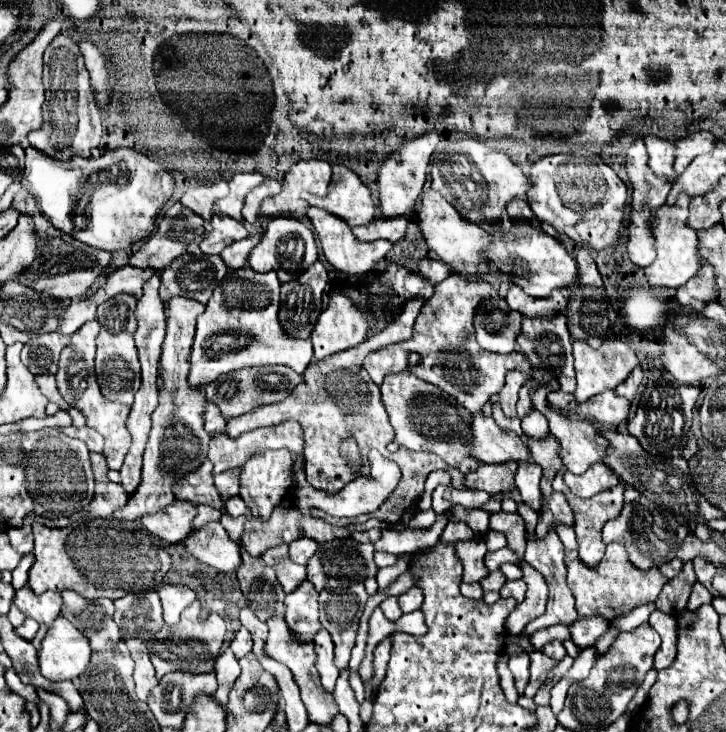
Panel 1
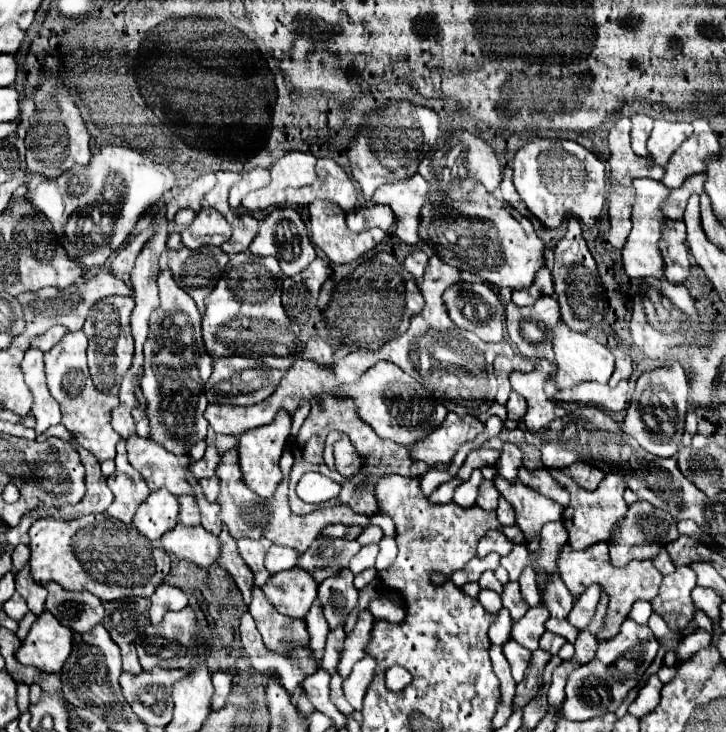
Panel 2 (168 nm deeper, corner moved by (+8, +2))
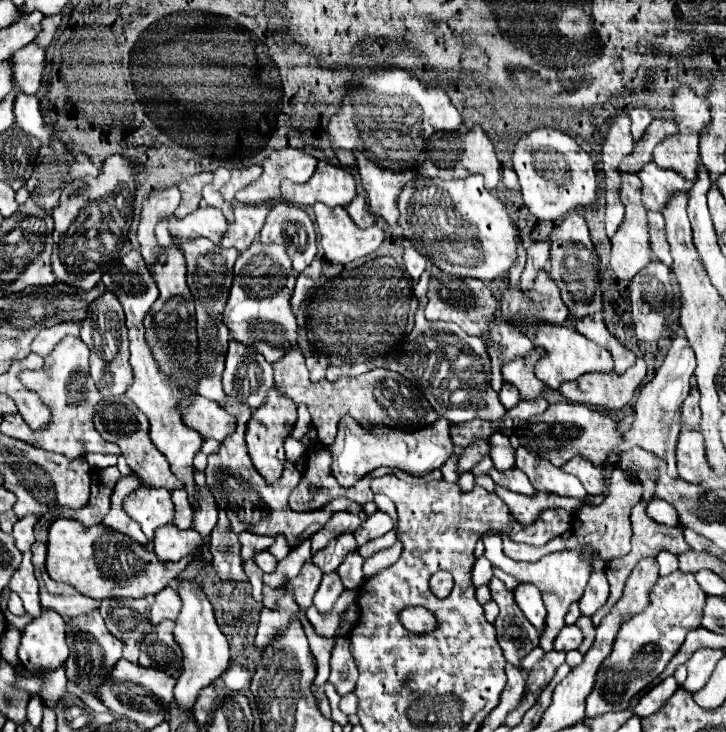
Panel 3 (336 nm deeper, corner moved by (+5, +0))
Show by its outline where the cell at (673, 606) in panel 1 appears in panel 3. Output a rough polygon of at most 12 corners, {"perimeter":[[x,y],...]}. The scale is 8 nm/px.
{"perimeter":[[672,572],[622,624],[586,716],[620,712],[698,628],[706,594]]}

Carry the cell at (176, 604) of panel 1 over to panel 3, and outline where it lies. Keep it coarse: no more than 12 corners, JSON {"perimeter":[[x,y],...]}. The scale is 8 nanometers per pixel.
{"perimeter":[[172,586],[156,594],[150,622],[176,620],[182,600]]}

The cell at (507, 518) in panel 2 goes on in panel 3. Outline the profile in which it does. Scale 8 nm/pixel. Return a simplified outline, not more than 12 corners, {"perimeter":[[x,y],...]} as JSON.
{"perimeter":[[496,486],[518,524],[532,524],[546,508],[576,512],[582,500],[536,492],[530,498]]}

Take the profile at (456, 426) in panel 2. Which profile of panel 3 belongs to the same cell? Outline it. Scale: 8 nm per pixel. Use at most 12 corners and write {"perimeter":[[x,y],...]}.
{"perimeter":[[346,416],[330,446],[350,488],[380,466],[412,476],[454,454],[446,418],[416,432]]}

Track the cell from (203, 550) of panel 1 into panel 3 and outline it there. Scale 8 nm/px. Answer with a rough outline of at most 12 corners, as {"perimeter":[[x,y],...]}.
{"perimeter":[[172,524],[154,534],[154,552],[164,562],[200,560],[204,538]]}

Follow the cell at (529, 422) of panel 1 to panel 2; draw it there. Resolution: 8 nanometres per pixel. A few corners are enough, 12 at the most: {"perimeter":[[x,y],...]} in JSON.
{"perimeter":[[509,394],[505,404],[511,420],[521,420],[527,412],[525,398]]}

